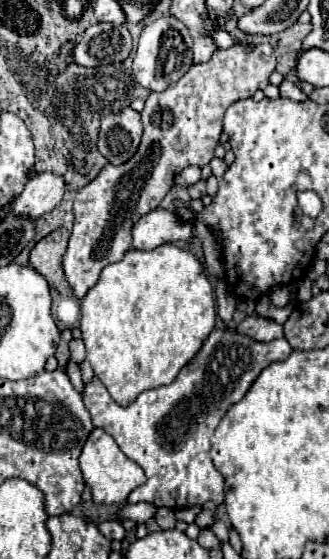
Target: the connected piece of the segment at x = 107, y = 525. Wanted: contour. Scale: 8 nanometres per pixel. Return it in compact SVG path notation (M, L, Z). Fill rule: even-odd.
M106 520L106 522L102 522L98 528L100 528L100 532L102 532L108 540L124 540L126 530L122 528L122 524L120 524L118 520Z

